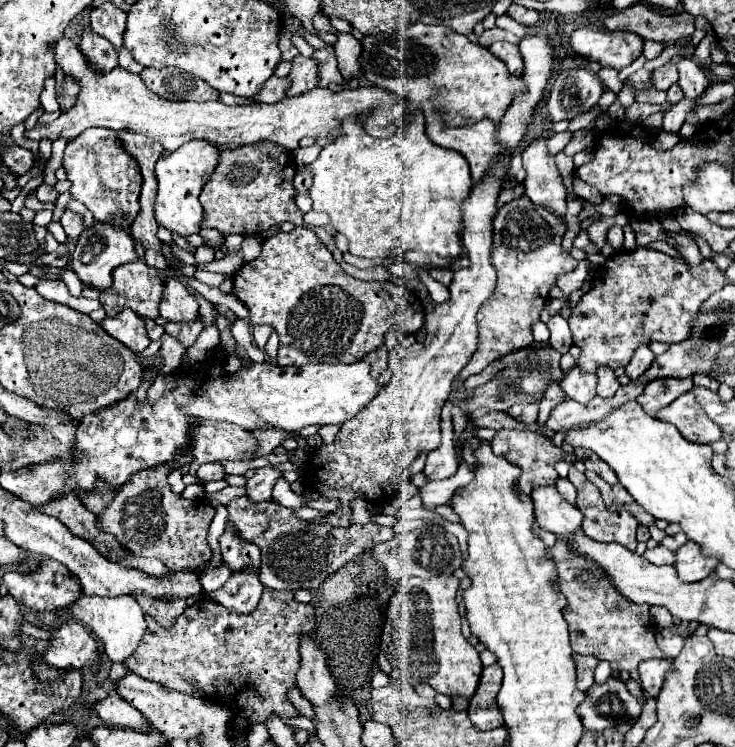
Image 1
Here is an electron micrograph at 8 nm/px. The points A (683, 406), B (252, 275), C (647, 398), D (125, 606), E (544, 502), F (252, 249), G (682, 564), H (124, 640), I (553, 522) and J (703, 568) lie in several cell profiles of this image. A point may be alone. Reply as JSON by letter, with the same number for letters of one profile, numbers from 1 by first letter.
{"A":1,"B":2,"C":3,"D":4,"E":5,"F":6,"G":7,"H":4,"I":5,"J":7}

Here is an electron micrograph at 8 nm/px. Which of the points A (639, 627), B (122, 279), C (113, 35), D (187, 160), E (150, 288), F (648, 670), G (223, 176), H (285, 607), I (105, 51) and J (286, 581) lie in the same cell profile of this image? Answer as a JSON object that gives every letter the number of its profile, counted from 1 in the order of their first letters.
{"A":1,"B":2,"C":3,"D":4,"E":2,"F":5,"G":6,"H":7,"I":8,"J":9}

